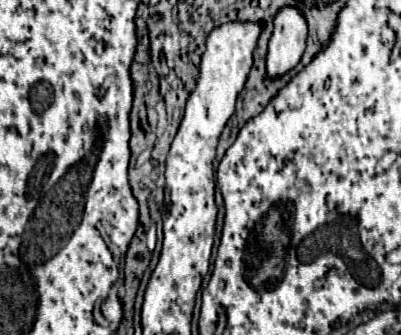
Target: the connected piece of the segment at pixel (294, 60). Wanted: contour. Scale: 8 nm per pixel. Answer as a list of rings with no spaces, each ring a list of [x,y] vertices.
[[[285,7],[275,17],[275,29],[267,47],[265,77],[277,79],[295,69],[305,51],[307,23],[297,9]]]

